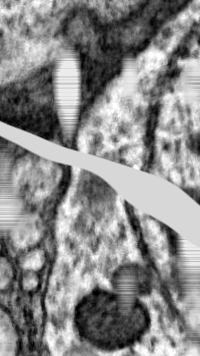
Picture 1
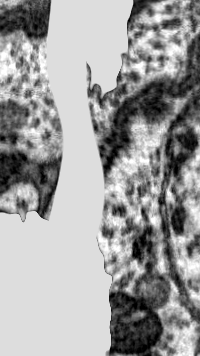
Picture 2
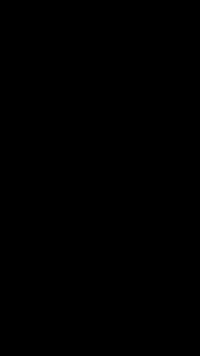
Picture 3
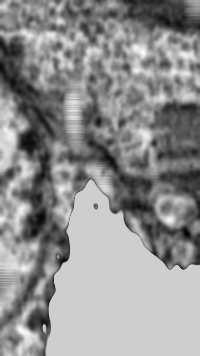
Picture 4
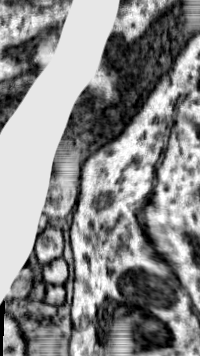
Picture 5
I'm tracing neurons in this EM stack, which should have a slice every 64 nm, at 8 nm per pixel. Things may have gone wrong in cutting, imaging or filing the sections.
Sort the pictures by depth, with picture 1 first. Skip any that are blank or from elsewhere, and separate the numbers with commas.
1, 5, 2, 4

